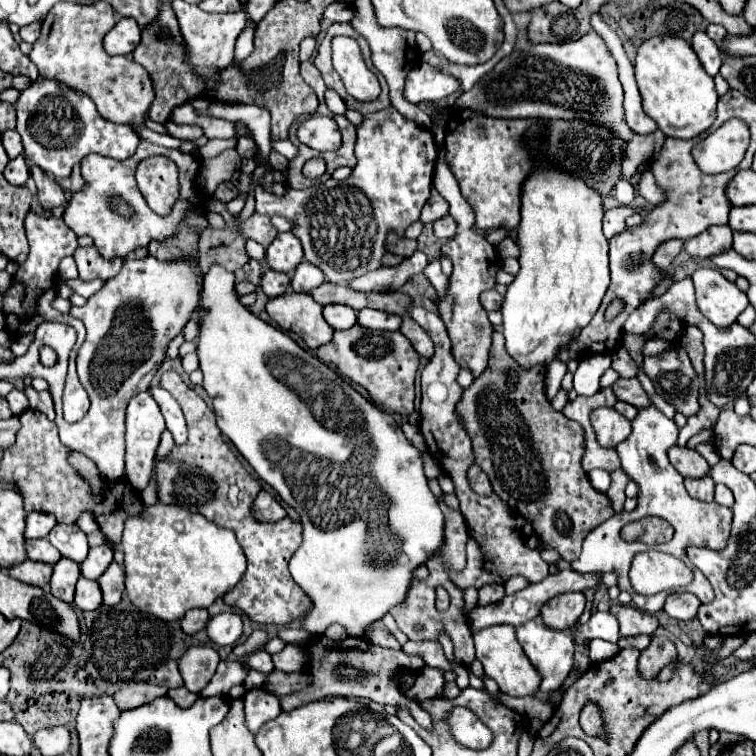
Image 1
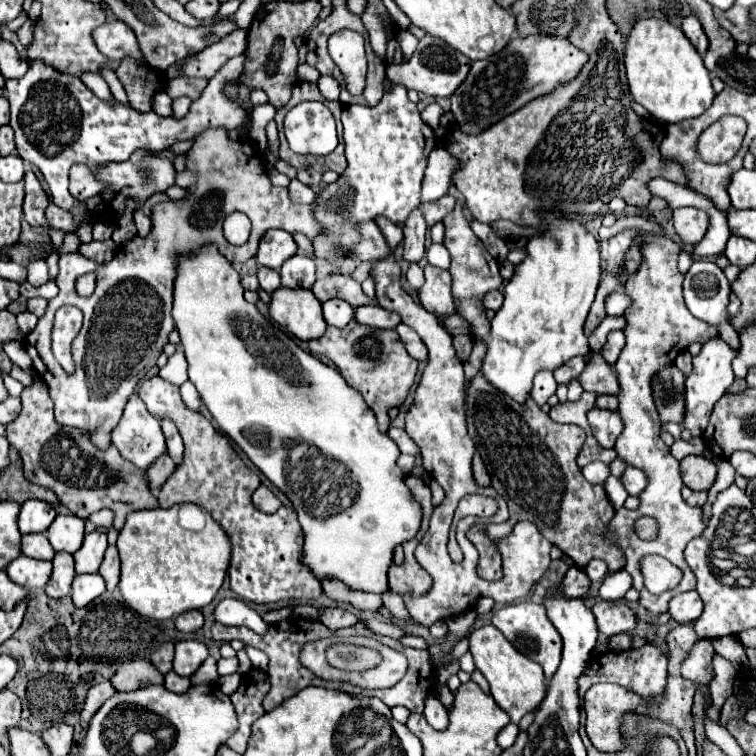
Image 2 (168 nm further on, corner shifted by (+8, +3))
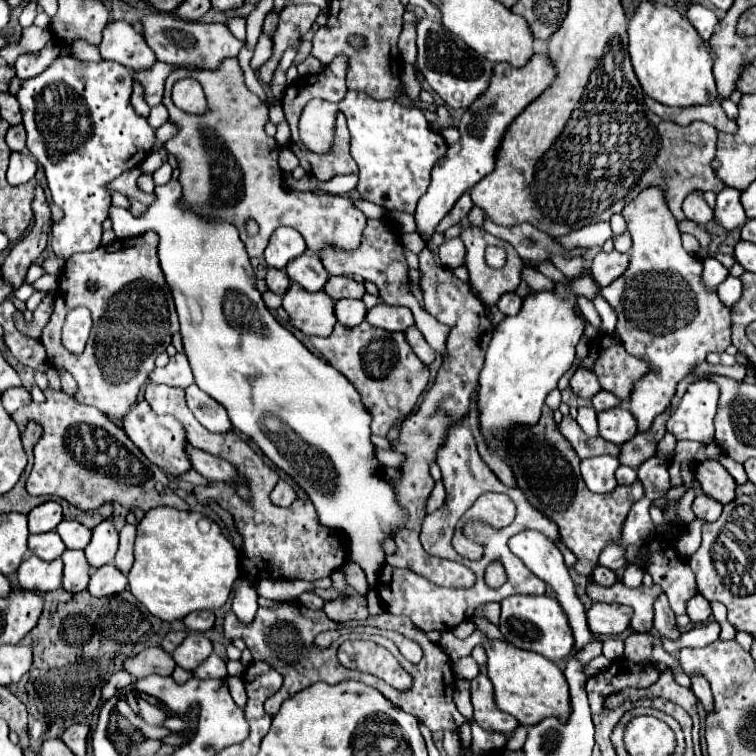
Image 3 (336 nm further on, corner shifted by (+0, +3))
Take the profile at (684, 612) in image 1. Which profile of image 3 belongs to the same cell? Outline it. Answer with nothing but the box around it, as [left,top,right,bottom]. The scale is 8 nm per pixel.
[686,594,712,624]

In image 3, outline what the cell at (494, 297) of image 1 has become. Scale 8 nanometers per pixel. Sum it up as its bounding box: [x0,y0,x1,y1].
[498,292,522,316]

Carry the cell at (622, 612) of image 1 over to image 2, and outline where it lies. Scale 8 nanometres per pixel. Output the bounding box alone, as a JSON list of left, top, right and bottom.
[592,602,636,636]

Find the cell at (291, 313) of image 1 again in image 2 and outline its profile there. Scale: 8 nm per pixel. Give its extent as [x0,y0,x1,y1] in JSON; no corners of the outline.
[270,288,326,340]

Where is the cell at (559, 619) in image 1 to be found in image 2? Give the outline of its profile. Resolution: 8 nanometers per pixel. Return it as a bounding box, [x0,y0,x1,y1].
[562,566,590,598]

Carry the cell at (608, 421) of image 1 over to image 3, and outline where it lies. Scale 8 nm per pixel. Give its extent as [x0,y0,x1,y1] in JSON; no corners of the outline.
[598,406,636,446]

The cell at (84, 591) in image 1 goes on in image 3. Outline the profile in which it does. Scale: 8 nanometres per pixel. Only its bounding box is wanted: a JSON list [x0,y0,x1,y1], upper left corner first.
[88,564,128,598]

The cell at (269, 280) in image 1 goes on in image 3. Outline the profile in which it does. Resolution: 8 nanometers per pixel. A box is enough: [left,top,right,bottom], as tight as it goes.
[266,268,290,294]

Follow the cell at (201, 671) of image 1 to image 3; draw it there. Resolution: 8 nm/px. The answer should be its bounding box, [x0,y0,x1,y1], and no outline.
[172,632,212,672]

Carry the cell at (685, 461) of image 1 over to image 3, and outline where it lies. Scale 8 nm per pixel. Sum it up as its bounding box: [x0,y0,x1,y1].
[694,460,736,504]

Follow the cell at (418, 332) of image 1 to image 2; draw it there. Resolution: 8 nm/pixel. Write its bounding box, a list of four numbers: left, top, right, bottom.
[396,324,428,360]

